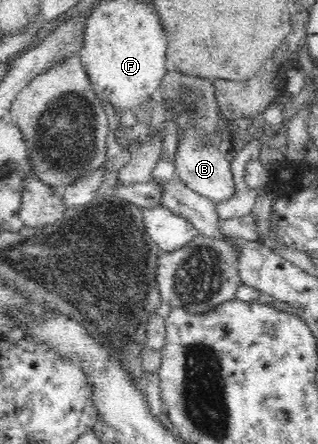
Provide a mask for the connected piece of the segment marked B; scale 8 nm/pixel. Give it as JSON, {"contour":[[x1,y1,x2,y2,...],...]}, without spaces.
{"contour":[[184,129,178,134,178,154,174,158,175,174,180,180,186,183,194,192,208,197,215,204,225,202,232,198,234,194,234,180,232,179,232,170,230,169,231,161,228,157,219,152,217,146,204,144,198,129]]}

